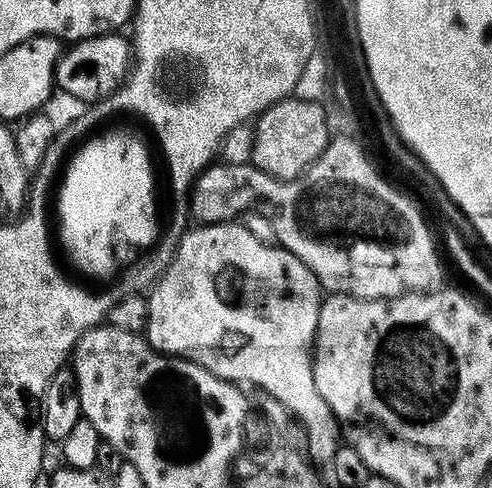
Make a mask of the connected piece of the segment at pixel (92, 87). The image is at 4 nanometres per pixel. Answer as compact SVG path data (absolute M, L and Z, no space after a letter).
M107 32L104 36L91 36L65 47L56 64L54 84L68 96L83 102L106 98L124 83L132 66L134 53L127 35Z

